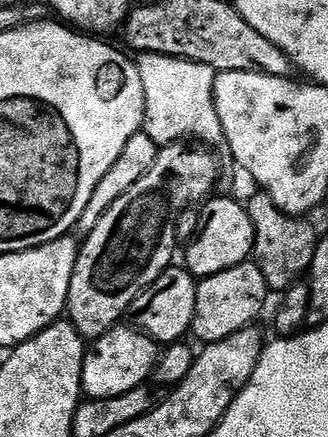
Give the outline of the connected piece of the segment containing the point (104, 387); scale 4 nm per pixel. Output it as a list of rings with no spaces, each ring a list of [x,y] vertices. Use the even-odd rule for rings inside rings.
[[[131,326],[114,327],[104,336],[91,341],[85,351],[80,379],[83,395],[90,400],[113,400],[118,394],[126,394],[139,384],[149,383],[155,373],[157,359],[158,345],[145,332]]]

